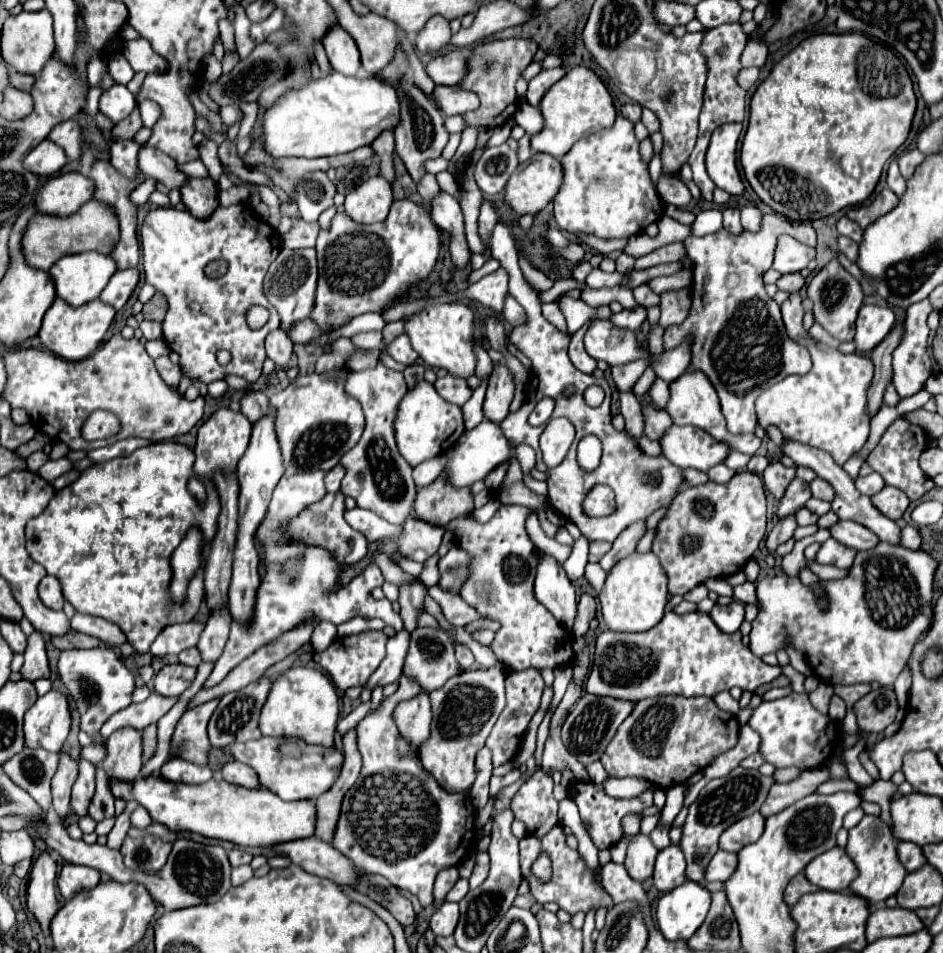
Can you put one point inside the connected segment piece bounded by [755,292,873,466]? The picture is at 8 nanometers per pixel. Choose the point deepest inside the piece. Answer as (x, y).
(825, 408)

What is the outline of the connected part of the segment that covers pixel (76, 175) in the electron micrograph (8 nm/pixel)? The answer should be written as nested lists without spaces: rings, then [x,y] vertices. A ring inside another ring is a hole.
[[[69,172],[47,178],[37,196],[37,210],[57,216],[69,216],[95,194],[95,182],[81,172]]]

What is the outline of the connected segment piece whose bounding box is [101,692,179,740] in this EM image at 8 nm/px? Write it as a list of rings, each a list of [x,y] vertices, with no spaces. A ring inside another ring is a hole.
[[[153,694],[141,702],[127,706],[119,712],[115,712],[101,728],[101,736],[107,740],[115,730],[121,728],[135,728],[135,730],[145,730],[149,724],[157,724],[175,704],[179,698],[165,698],[159,694]]]

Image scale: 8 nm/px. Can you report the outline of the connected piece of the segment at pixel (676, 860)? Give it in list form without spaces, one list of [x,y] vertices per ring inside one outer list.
[[[677,844],[667,846],[657,854],[653,884],[661,892],[671,892],[685,882],[685,856]]]

